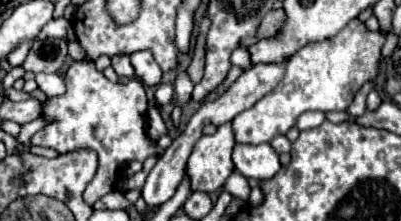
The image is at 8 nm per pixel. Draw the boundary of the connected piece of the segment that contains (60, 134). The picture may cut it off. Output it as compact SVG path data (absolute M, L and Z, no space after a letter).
M73 62L65 74L67 92L63 96L49 98L43 104L43 116L51 120L37 132L31 142L35 146L47 146L65 154L75 148L91 148L99 154L99 168L95 178L83 192L87 204L95 204L101 196L117 190L119 172L123 164L133 160L145 160L149 156L163 156L163 148L151 142L145 132L147 94L141 80L131 78L127 82L109 82L101 72L83 72L83 62Z

